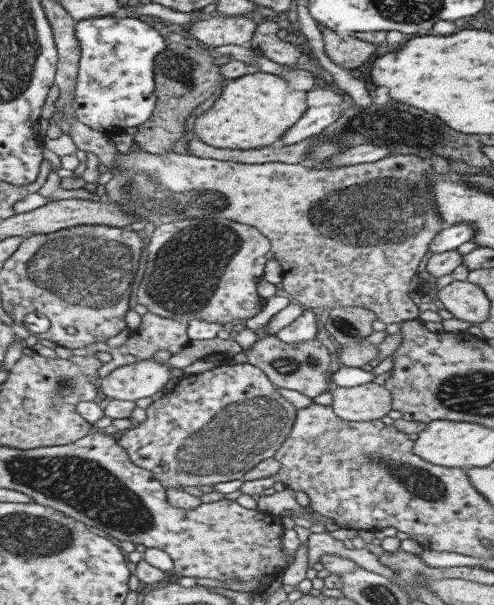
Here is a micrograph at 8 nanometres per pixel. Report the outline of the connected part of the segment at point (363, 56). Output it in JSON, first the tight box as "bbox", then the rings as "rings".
{"bbox":[319,26,379,70],"rings":[[[319,26],[323,33],[325,52],[332,62],[345,70],[355,70],[379,55],[377,44],[355,40],[353,35],[339,36],[329,29]]]}

